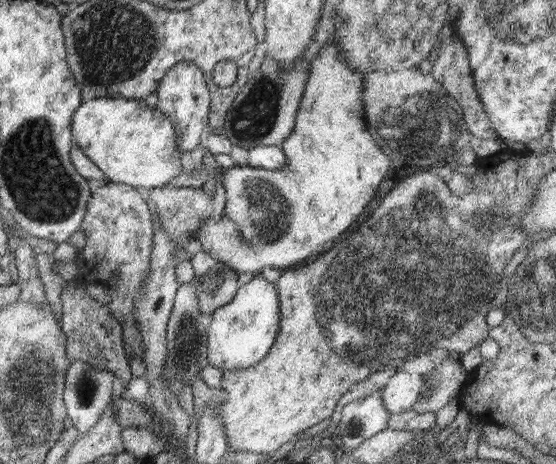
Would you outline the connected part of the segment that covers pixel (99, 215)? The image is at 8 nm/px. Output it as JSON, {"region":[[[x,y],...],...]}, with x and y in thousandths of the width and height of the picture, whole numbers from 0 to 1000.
{"region":[[[194,392],[165,412],[155,459],[140,498],[151,504],[151,532],[137,554],[140,593],[131,606],[147,612],[155,629],[194,659],[198,675],[221,703],[219,733],[230,778],[259,769],[259,735],[241,683],[241,647],[252,634],[255,603],[270,582],[270,543],[279,502],[277,463],[248,407],[216,394]]]}

